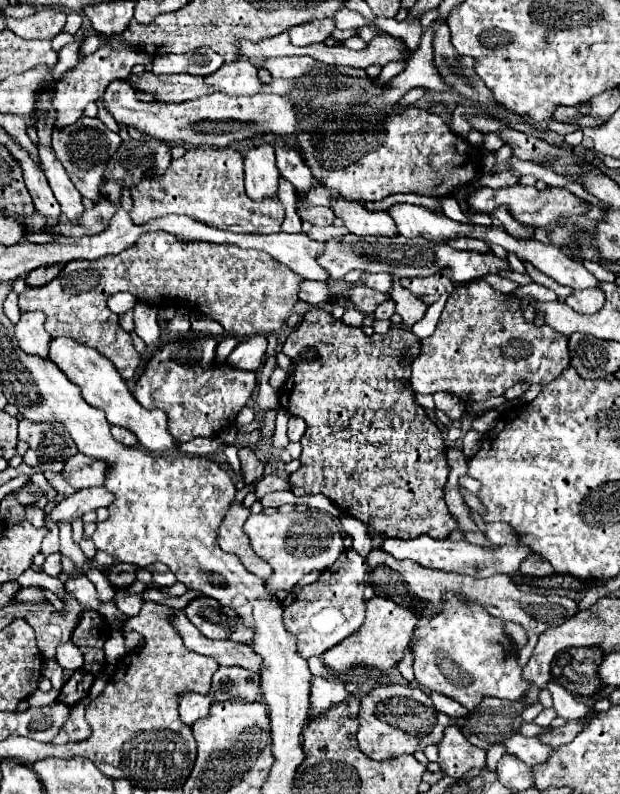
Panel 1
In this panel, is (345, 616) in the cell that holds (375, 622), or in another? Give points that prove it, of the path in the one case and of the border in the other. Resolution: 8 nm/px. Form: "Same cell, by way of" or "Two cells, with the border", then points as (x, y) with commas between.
Two cells, with the border (322, 657), (323, 652), (330, 650), (339, 642), (345, 640), (347, 636), (359, 630), (366, 618), (366, 602)

